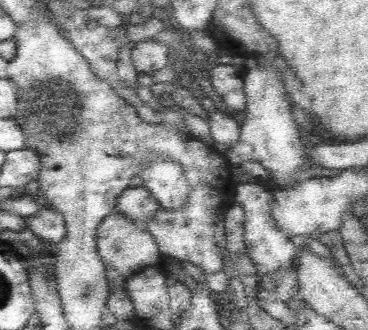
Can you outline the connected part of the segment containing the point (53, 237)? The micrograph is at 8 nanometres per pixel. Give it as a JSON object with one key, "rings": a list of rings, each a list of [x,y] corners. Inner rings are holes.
{"rings":[[[50,207],[38,210],[34,216],[25,219],[26,230],[32,231],[41,242],[55,245],[66,236],[66,224],[62,214]]]}

